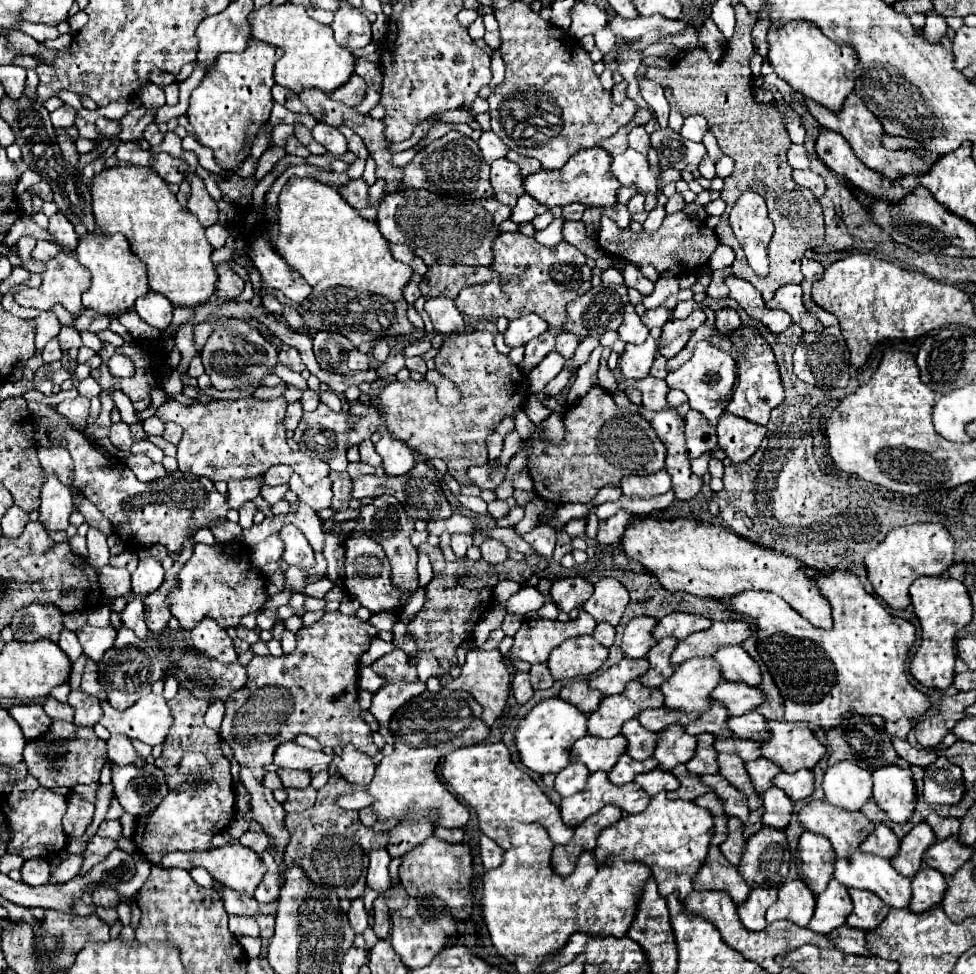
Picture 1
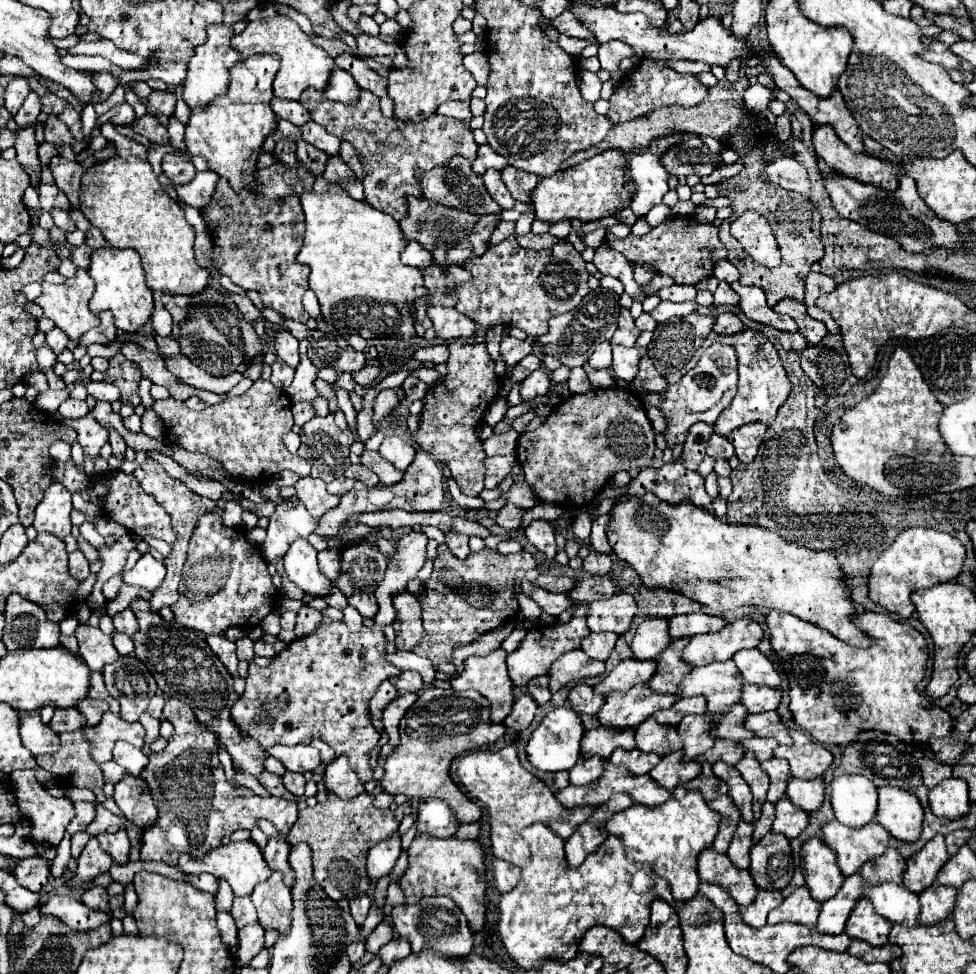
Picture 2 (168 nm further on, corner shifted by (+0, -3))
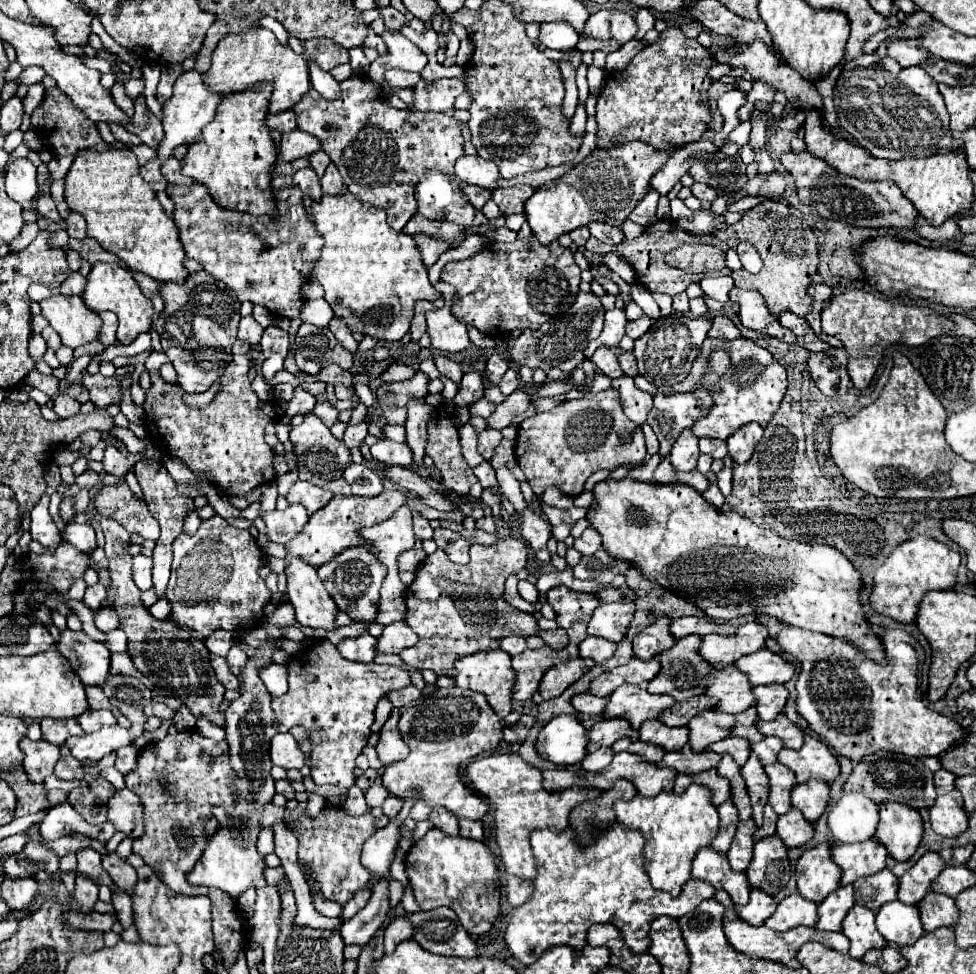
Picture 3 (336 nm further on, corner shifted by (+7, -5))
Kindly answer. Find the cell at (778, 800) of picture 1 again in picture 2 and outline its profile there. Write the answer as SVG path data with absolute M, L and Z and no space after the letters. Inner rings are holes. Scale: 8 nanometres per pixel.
M782 798L774 804L776 818L772 824L772 830L778 834L784 834L786 838L796 838L808 824L808 814L800 808L796 808L788 798Z

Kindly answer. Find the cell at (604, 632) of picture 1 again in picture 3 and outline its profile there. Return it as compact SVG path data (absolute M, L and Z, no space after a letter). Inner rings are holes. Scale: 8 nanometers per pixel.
M589 636L589 638L585 638L585 640L581 642L581 646L579 646L579 656L581 656L581 658L591 658L591 660L595 660L597 664L603 664L605 660L609 660L609 658L615 654L615 648L617 648L617 644L613 644L613 642L605 642L603 638L593 638L593 636Z

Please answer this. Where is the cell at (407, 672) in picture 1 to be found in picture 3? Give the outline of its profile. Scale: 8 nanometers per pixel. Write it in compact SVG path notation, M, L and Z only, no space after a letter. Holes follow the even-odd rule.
M411 684L411 686L407 686L405 690L395 690L395 692L389 692L387 694L387 698L391 700L391 704L395 706L395 708L403 708L403 706L409 706L413 700L417 700L421 696L421 692Z

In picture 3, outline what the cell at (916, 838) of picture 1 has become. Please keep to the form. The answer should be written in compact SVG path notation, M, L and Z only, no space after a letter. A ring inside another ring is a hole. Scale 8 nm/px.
M927 852L925 856L921 856L917 860L917 864L907 870L901 878L899 884L899 894L897 898L903 904L915 906L921 902L921 898L929 892L931 882L937 878L937 874L941 874L947 868L947 864L941 860L941 856L937 852Z

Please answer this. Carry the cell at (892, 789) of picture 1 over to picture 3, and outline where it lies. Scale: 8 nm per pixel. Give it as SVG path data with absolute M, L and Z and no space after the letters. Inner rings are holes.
M885 802L885 806L879 808L879 814L881 820L875 838L897 862L909 860L923 838L921 814L897 802Z

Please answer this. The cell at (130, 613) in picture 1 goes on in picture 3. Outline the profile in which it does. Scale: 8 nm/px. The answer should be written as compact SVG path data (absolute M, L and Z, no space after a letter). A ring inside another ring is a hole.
M101 608L101 610L97 610L97 614L95 614L95 626L101 632L111 632L111 630L119 628L117 612L113 608Z

